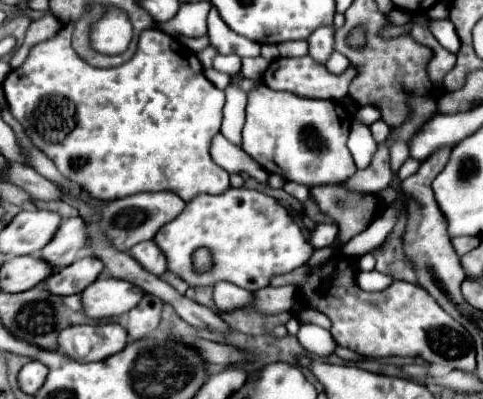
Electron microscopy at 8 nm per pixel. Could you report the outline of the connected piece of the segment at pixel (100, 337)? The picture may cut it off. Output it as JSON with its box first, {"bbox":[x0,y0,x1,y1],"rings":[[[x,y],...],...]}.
{"bbox":[57,325,127,361],"rings":[[[75,325],[57,337],[57,351],[85,361],[101,361],[119,353],[127,345],[127,335],[121,325]]]}

